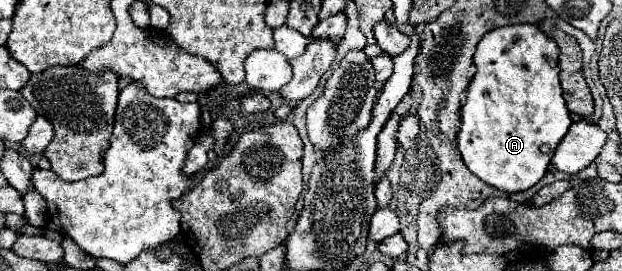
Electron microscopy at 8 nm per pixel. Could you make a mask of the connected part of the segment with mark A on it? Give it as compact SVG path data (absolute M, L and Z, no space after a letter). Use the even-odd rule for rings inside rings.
M528 23L526 25L508 25L508 27L492 29L482 37L482 41L478 43L476 53L474 53L474 65L476 65L476 75L470 81L466 103L460 109L462 125L460 125L460 133L458 133L458 151L462 155L462 161L476 177L480 177L484 183L488 183L488 185L492 185L492 187L496 187L500 191L506 191L506 193L526 191L526 189L530 189L532 185L536 185L544 177L558 143L562 141L562 137L566 135L566 131L568 131L568 127L572 123L570 113L568 113L568 109L564 105L564 99L562 99L562 89L560 89L560 79L558 79L558 73L560 73L560 67L558 67L558 45L554 43L554 39L544 35L538 29L538 25L528 25Z

